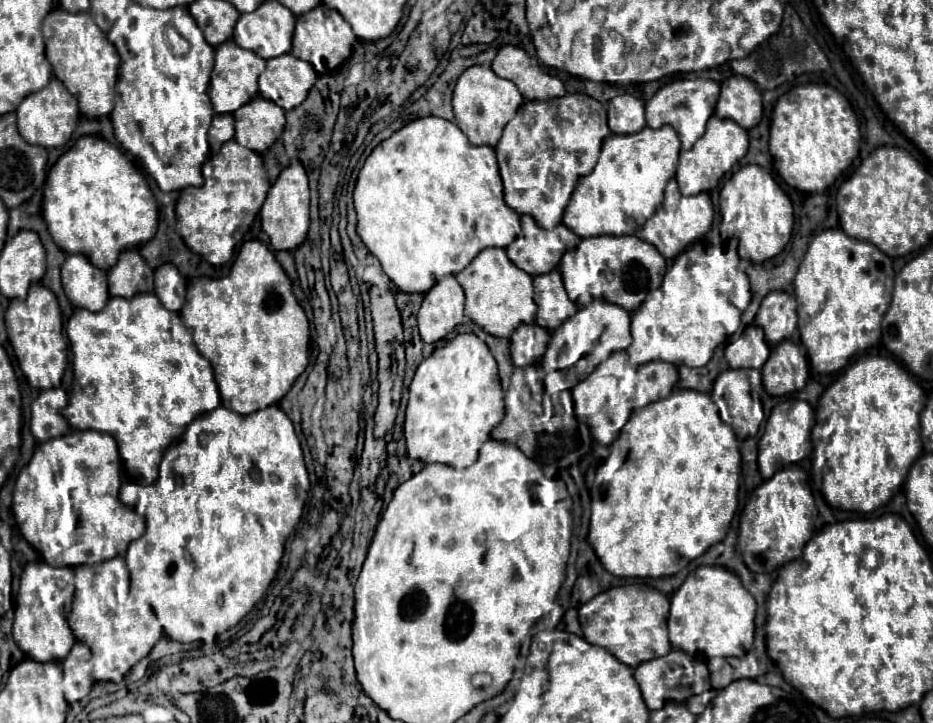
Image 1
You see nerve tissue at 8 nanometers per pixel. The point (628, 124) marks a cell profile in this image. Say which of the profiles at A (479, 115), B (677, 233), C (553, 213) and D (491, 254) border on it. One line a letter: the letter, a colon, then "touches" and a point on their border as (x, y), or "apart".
A: apart
B: apart
C: touches (607, 119)
D: apart

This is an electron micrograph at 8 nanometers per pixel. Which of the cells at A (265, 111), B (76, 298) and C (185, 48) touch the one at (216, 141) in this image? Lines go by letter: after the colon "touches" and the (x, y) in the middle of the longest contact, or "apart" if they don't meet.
A: touches (233, 125)
B: apart
C: touches (207, 132)

